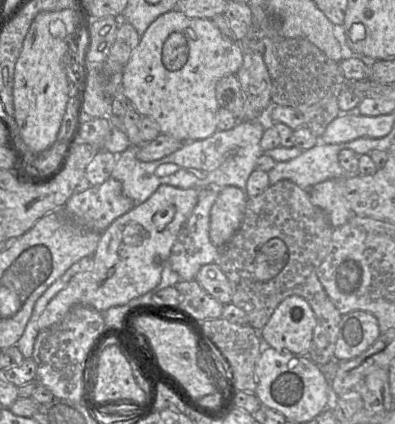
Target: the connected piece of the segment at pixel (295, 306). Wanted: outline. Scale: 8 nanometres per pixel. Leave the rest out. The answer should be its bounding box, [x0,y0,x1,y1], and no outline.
[262,295,316,357]

